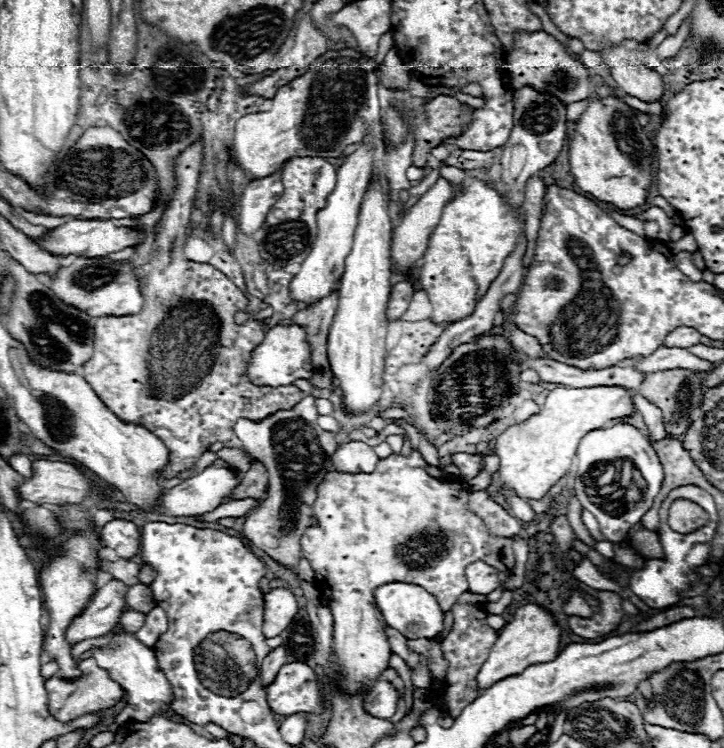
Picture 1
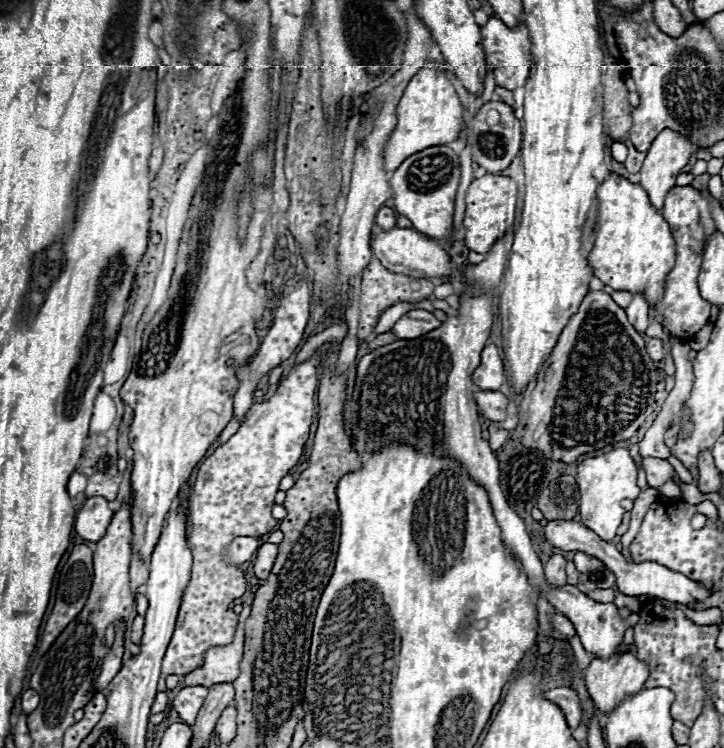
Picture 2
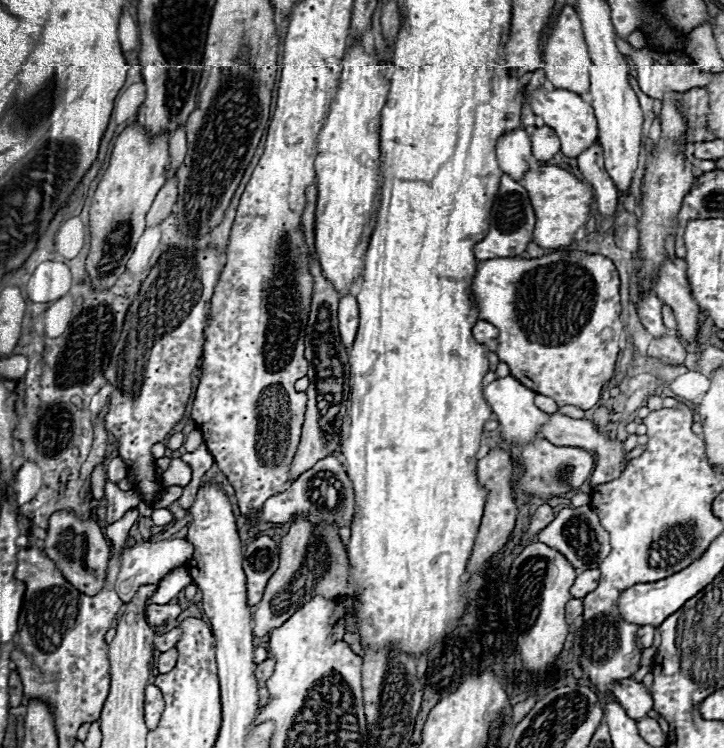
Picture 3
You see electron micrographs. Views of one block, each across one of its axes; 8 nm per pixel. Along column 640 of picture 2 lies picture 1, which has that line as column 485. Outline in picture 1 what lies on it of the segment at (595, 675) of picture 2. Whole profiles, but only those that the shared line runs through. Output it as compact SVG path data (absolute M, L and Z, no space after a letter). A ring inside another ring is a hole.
M534 602L520 606L514 614L514 620L502 628L498 640L490 648L488 660L482 664L482 668L476 676L478 686L482 690L486 690L486 688L490 688L490 684L494 684L506 676L524 672L530 664L542 664L546 660L554 660L554 656L558 656L558 652L560 652L560 638L562 638L560 624L556 622L556 618L552 616L550 610L546 610L544 606L534 604Z

